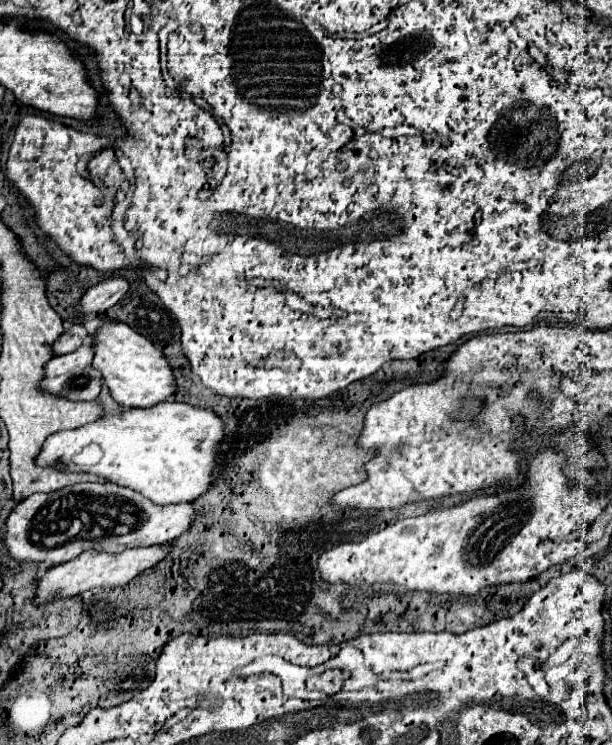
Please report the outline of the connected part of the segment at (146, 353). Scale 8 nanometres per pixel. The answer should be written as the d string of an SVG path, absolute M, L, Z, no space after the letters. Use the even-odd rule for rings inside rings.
M102 318L92 340L94 360L92 366L102 372L104 384L108 386L112 398L124 408L150 408L176 392L172 370L164 354L142 334L134 332L128 324Z

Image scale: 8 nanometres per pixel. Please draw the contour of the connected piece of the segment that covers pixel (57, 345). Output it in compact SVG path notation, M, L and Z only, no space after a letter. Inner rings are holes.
M72 324L70 330L66 330L64 336L60 336L60 340L56 340L56 342L52 344L52 352L54 352L56 356L68 354L68 352L72 352L72 350L78 350L78 348L84 344L84 340L88 340L86 328L84 328L82 324Z

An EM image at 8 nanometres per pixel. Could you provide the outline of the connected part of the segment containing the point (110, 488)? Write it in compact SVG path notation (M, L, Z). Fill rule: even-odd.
M82 482L82 484L60 488L58 492L52 494L34 494L22 500L20 504L16 504L16 508L10 512L6 520L6 528L4 528L6 532L2 536L2 544L8 556L16 562L44 562L48 566L54 566L54 564L64 564L68 560L74 560L74 556L80 556L88 548L118 554L124 548L166 544L176 536L180 536L184 530L188 530L192 520L194 520L194 508L188 502L156 506L148 498L140 496L138 492L120 488L110 482L106 484Z

